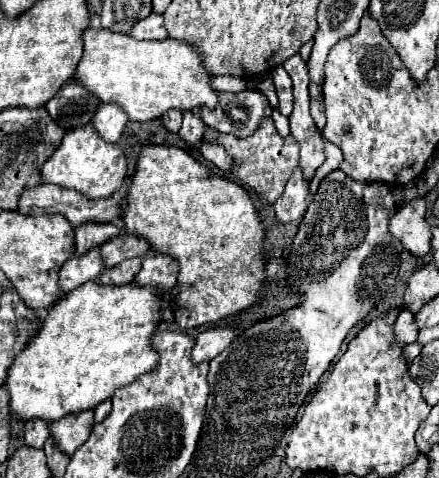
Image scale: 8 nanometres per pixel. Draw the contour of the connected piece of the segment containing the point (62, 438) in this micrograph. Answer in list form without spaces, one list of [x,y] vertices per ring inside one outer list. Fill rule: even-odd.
[[[83,410],[81,414],[69,414],[51,424],[51,436],[55,438],[57,446],[73,456],[73,452],[89,438],[93,428],[93,410]]]

